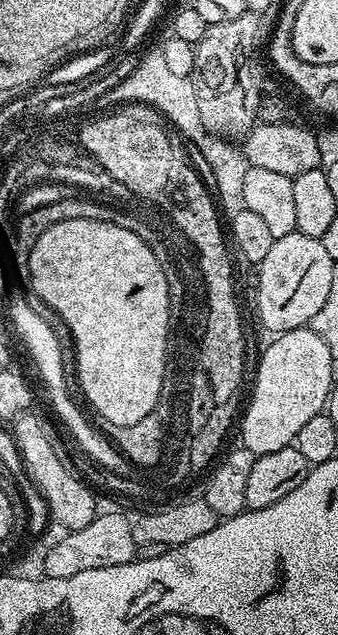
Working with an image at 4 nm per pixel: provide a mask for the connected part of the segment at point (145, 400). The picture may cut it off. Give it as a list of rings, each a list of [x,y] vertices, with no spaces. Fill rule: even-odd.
[[[72,218],[54,222],[52,226],[48,226],[38,236],[37,241],[32,243],[28,253],[27,269],[29,269],[29,282],[33,285],[34,292],[42,298],[40,301],[49,310],[53,309],[65,321],[65,326],[69,329],[66,330],[68,337],[74,338],[80,346],[81,378],[84,378],[85,390],[88,390],[89,398],[115,422],[135,422],[137,418],[141,418],[141,415],[146,415],[146,410],[149,410],[150,406],[159,400],[162,385],[161,365],[163,364],[161,346],[164,346],[165,320],[169,312],[167,281],[164,280],[163,268],[151,252],[151,248],[136,235],[135,231],[128,231],[126,227],[116,226],[113,222],[96,218]]]

